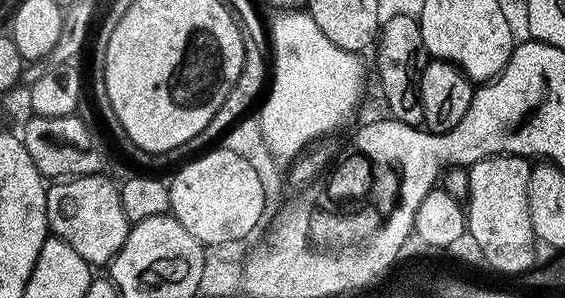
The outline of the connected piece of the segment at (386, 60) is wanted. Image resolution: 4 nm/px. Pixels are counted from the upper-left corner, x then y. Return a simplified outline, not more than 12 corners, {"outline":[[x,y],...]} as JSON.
{"outline":[[381,24],[378,87],[391,116],[422,127],[422,26]]}

